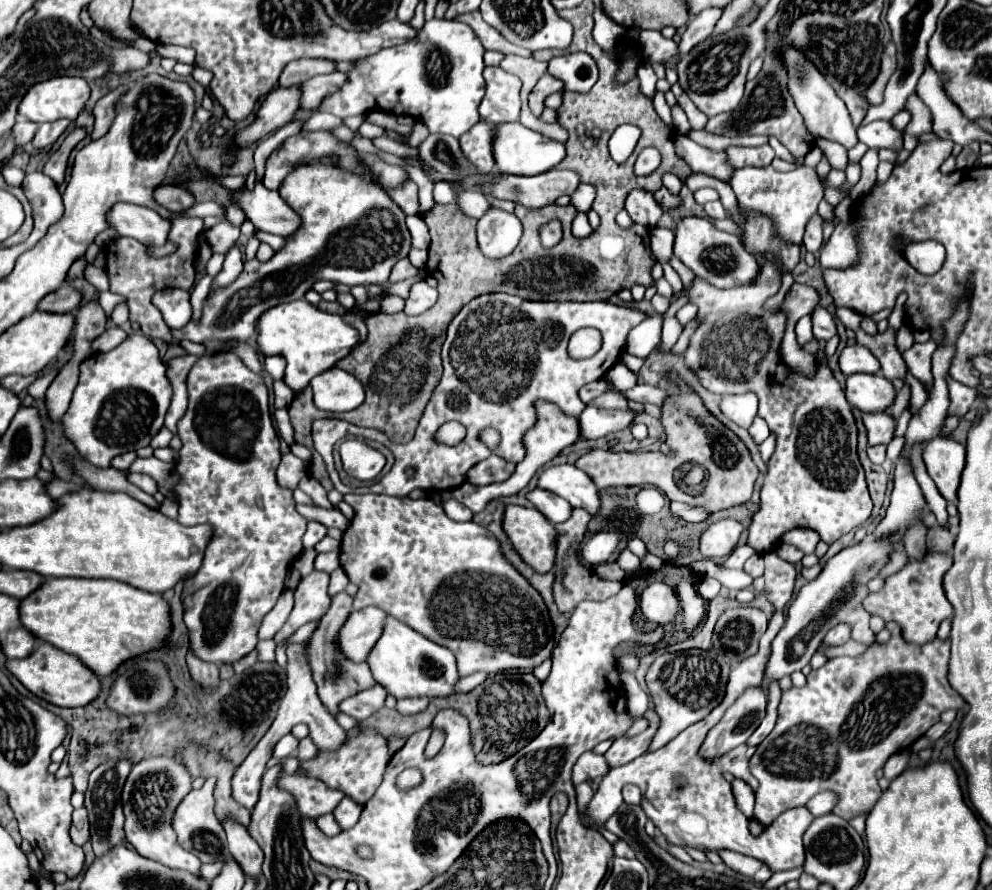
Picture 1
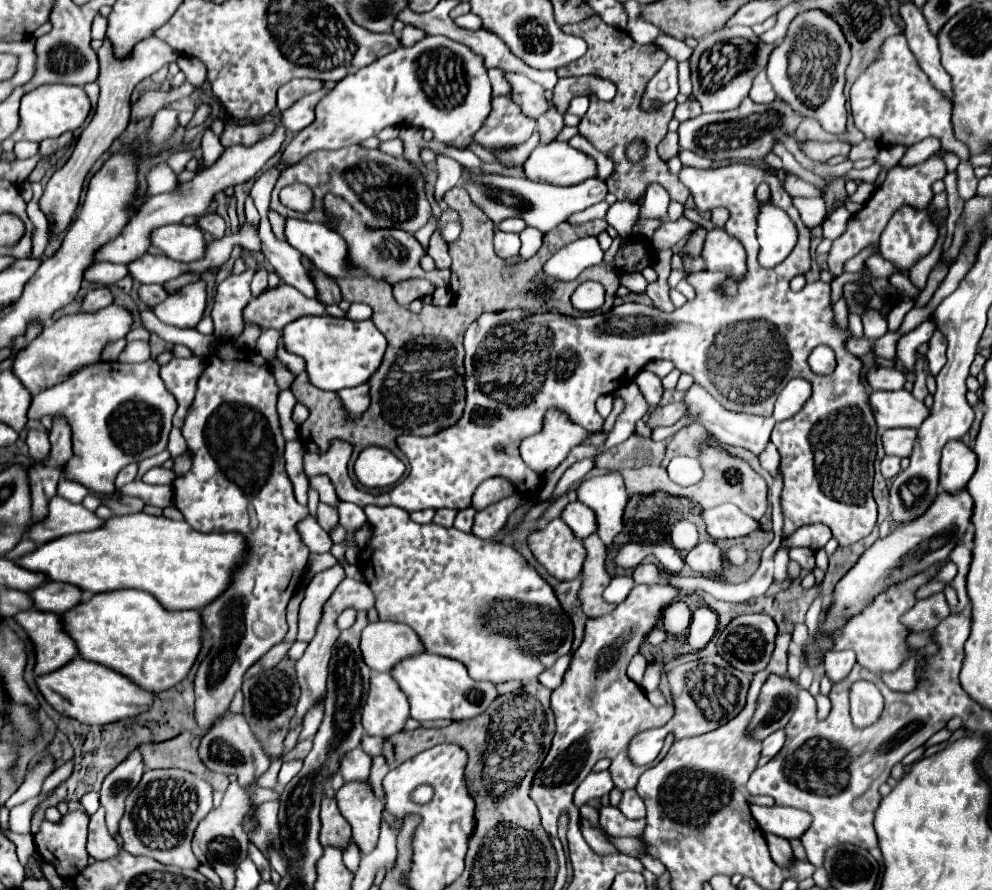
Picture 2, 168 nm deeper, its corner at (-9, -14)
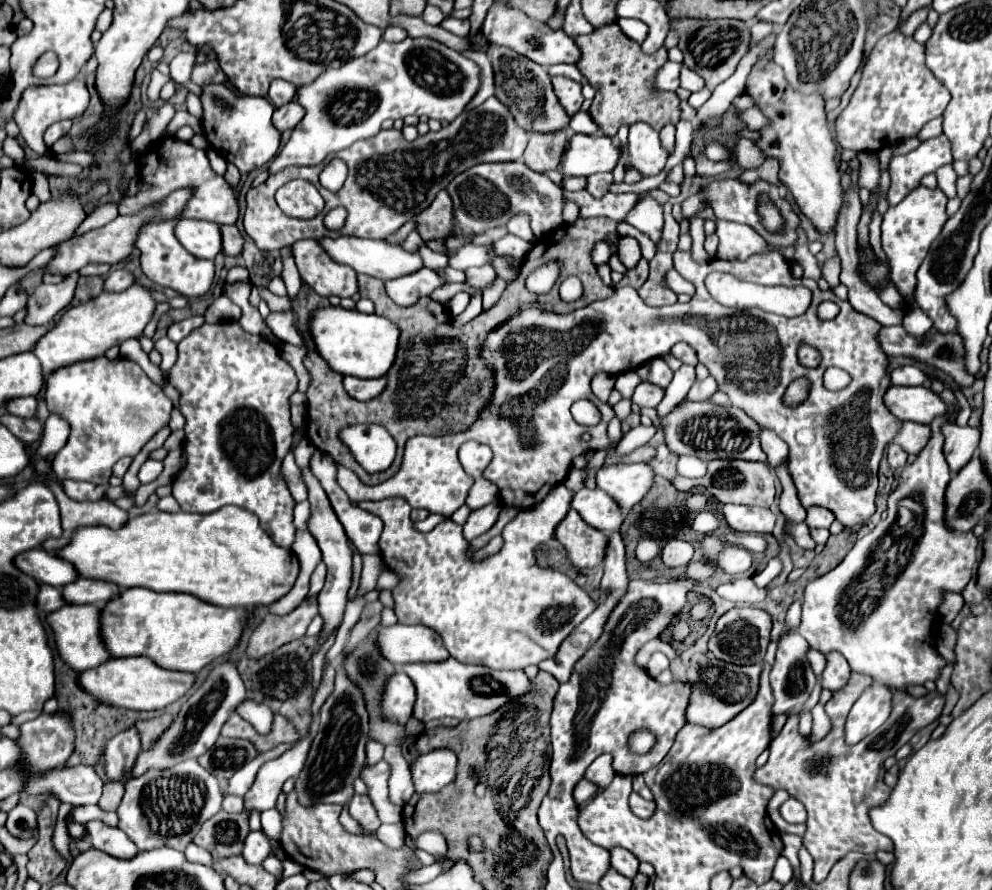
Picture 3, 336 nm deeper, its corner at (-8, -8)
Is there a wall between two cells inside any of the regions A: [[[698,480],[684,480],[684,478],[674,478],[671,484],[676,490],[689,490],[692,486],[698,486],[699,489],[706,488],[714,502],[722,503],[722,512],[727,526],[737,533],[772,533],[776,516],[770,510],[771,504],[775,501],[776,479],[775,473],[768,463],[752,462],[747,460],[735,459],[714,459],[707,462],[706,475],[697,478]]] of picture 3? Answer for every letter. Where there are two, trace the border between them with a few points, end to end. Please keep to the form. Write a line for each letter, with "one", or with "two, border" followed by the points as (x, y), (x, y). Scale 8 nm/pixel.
A: two, border (722, 503), (758, 505), (769, 509)

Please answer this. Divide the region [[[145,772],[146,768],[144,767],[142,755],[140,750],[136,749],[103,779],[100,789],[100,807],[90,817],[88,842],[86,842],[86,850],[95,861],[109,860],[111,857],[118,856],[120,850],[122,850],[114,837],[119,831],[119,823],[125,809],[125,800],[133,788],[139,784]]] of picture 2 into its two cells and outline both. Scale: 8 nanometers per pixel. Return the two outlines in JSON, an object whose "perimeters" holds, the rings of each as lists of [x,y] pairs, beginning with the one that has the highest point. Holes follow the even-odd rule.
{"perimeters":[[[[136,749],[103,779],[100,789],[100,807],[106,811],[108,832],[113,837],[119,831],[125,800],[133,788],[139,784],[145,772],[142,755],[140,750]]],[[[99,807],[90,817],[86,850],[95,861],[109,860],[111,857],[118,856],[122,850],[117,840],[108,832],[106,811],[103,807]]]]}

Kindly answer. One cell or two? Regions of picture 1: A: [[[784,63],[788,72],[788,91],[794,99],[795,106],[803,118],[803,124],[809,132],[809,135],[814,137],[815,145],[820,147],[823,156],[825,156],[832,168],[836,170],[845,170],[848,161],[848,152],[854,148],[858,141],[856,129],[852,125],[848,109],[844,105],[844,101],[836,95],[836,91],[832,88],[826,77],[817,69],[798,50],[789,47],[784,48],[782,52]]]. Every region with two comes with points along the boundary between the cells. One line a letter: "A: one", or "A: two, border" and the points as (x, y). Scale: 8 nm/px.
A: two, border (815, 139), (822, 137), (829, 139), (843, 145), (848, 150)

